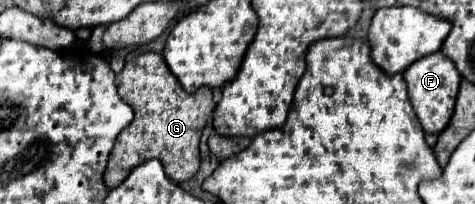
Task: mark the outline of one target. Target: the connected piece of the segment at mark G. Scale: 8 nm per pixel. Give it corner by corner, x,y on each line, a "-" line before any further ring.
144,52
138,58
124,64
124,72
118,74
118,94
132,106
134,120
116,138
114,150
104,172
108,188
120,186
128,174
146,160
158,158
166,176
180,184
190,180
200,168
200,136
214,112
214,100
210,88
200,88
196,94
188,94
166,66
164,58
154,52

